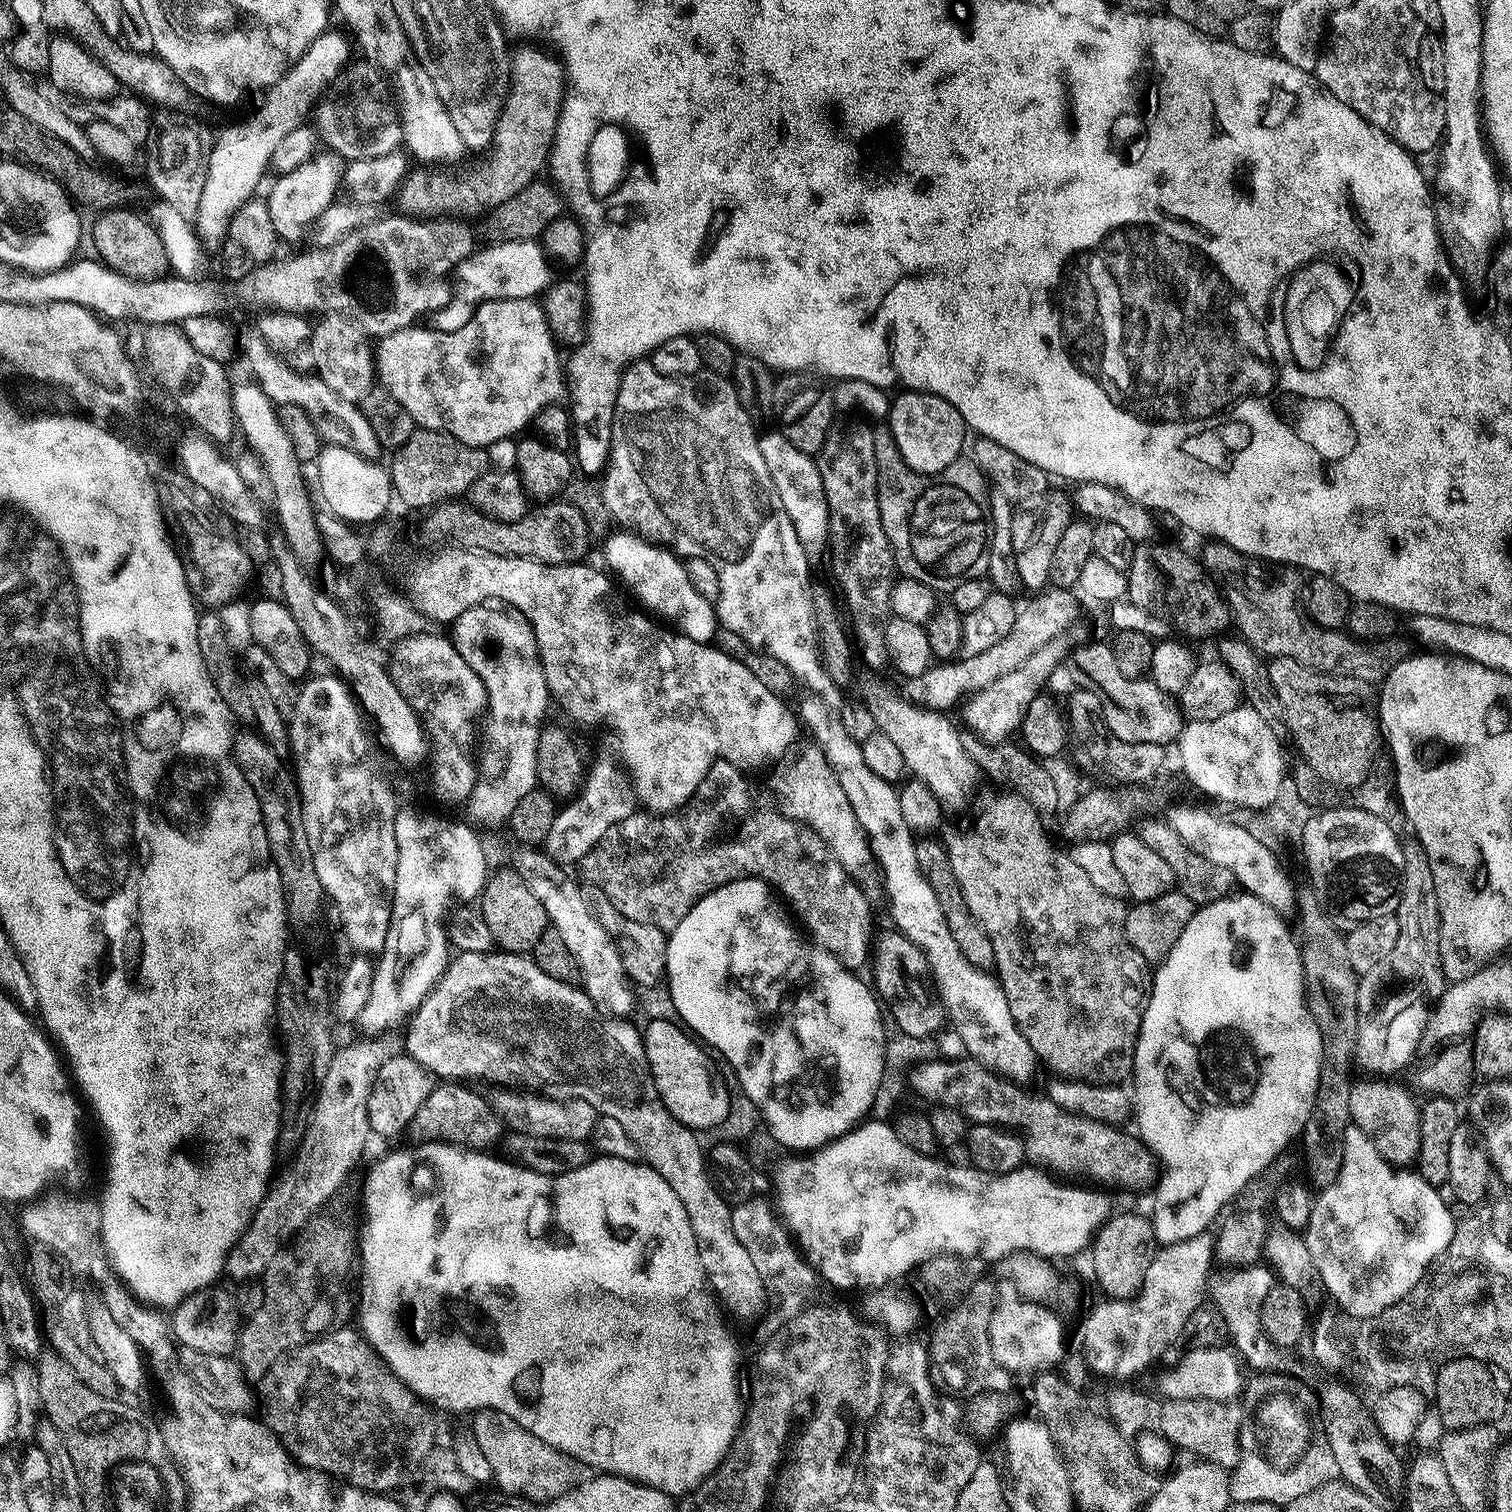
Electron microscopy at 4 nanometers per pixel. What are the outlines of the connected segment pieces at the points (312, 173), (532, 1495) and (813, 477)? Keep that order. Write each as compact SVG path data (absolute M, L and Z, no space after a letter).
M320 150L290 170L290 174L276 176L273 181L272 189L266 195L270 218L274 221L277 237L281 241L292 240L337 199L336 191L339 193L342 188L342 160L331 150Z
M481 1408L475 1413L470 1420L470 1430L480 1436L480 1449L490 1464L495 1487L509 1496L521 1496L543 1506L582 1486L582 1482L591 1480L594 1475L593 1468L586 1462L578 1462L578 1458L554 1450L554 1446L542 1442L542 1438L534 1438L530 1430L518 1426L514 1418L493 1408Z
M778 430L760 436L760 449L766 461L766 470L770 470L770 478L774 478L774 490L778 490L778 498L782 498L782 506L786 506L786 514L790 514L790 522L797 534L802 538L827 537L830 510L826 502L826 490L822 486L819 463L813 457L802 454L802 450L798 450L798 446L791 444Z

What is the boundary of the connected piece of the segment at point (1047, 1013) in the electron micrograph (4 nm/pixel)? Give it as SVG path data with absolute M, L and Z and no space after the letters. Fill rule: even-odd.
M1095 886L1092 888L1092 912L1068 912L1068 944L1044 944L1044 952L994 952L996 959L994 972L1006 994L1010 1014L1014 1014L1014 1022L1018 1026L1018 1030L1022 1030L1022 1038L1026 1038L1026 1042L1030 1042L1030 1050L1034 1050L1037 1061L1043 1067L1045 1064L1050 1071L1056 1072L1052 1074L1057 1077L1065 1080L1079 1080L1081 1084L1123 1085L1132 1075L1136 1039L1140 1033L1148 997L1152 995L1154 972L1150 967L1149 960L1142 958L1142 954L1138 954L1138 950L1134 950L1134 946L1130 946L1124 933L1128 911L1125 901L1110 898L1110 894L1102 894L1102 890L1098 890L1098 886Z

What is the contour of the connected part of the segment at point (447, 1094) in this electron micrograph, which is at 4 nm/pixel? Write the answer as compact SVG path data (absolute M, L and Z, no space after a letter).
M440 1082L435 1085L430 1094L430 1098L426 1098L426 1102L422 1102L422 1106L418 1110L418 1114L414 1114L414 1118L410 1122L406 1136L412 1139L412 1142L422 1144L455 1144L458 1148L466 1148L469 1150L487 1149L487 1144L492 1144L500 1137L503 1137L506 1131L506 1125L500 1116L486 1103L483 1095L479 1091L471 1092L468 1088L463 1088L460 1082Z

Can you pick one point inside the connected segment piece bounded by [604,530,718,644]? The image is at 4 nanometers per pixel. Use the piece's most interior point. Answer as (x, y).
(656, 575)

